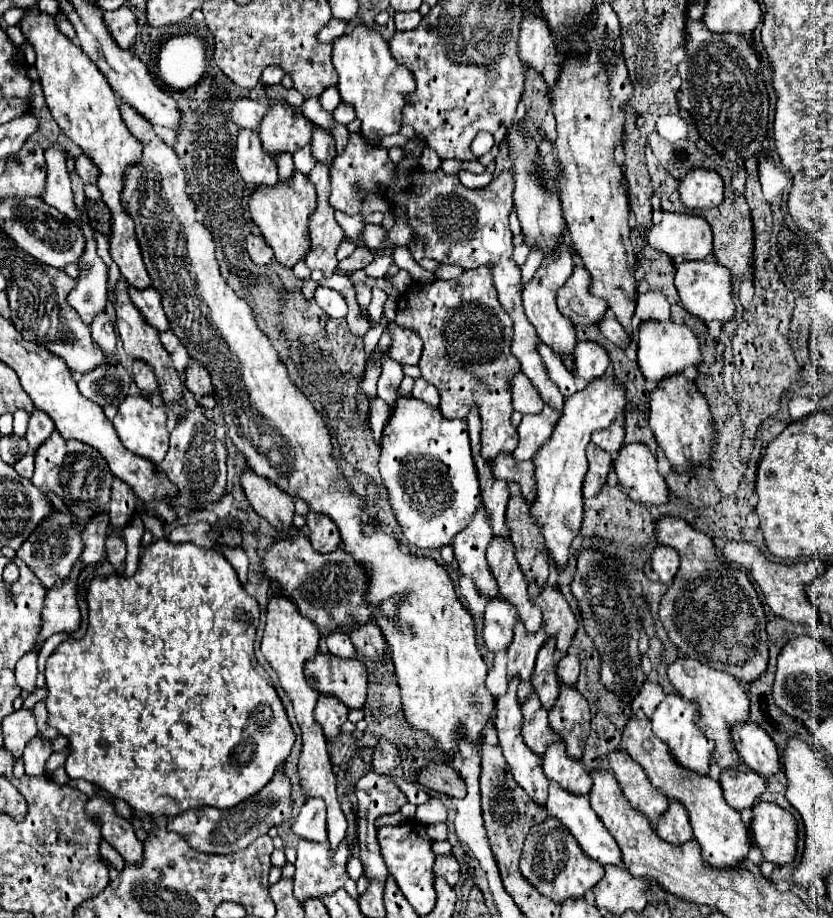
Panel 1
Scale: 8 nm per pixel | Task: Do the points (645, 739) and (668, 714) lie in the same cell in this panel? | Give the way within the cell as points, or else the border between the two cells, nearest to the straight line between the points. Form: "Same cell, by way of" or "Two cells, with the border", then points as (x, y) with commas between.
Two cells, with the border (651, 719), (654, 733), (657, 735), (657, 738), (662, 739), (670, 747), (675, 762), (678, 762), (679, 766), (686, 767), (686, 770), (691, 771)

